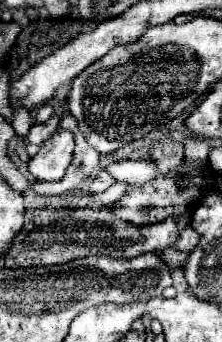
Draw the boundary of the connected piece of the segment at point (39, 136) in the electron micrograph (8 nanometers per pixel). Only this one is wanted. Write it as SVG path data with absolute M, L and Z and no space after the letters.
M51 117L51 119L45 121L43 125L33 125L33 127L29 129L29 133L27 133L25 137L21 137L21 143L23 143L25 147L27 147L29 143L41 145L43 141L47 141L47 139L55 133L57 125L59 125L59 119L57 119L57 117Z

